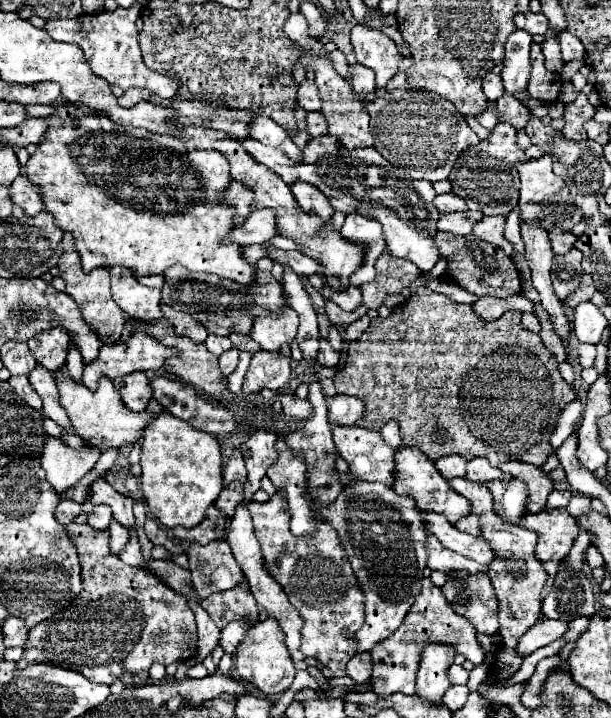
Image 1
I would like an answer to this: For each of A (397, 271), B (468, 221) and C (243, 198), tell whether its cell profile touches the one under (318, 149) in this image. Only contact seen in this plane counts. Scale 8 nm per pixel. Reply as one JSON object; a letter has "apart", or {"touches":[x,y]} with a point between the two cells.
{"A":"apart","B":"apart","C":"apart"}

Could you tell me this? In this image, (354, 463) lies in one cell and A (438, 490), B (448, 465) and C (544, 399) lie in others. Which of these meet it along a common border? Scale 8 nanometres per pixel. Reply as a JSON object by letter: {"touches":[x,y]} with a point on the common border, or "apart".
{"A":{"touches":[395,468]},"B":"apart","C":{"touches":[367,428]}}

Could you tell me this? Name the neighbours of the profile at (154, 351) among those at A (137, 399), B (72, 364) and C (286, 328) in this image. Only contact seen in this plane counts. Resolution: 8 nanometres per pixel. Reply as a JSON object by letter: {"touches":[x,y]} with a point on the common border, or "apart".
{"A":{"touches":[131,373]},"B":{"touches":[82,373]},"C":"apart"}

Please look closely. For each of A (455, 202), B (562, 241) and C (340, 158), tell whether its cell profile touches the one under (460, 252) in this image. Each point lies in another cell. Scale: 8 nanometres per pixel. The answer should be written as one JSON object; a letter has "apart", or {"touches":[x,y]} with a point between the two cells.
{"A":"apart","B":"apart","C":{"touches":[435,244]}}

